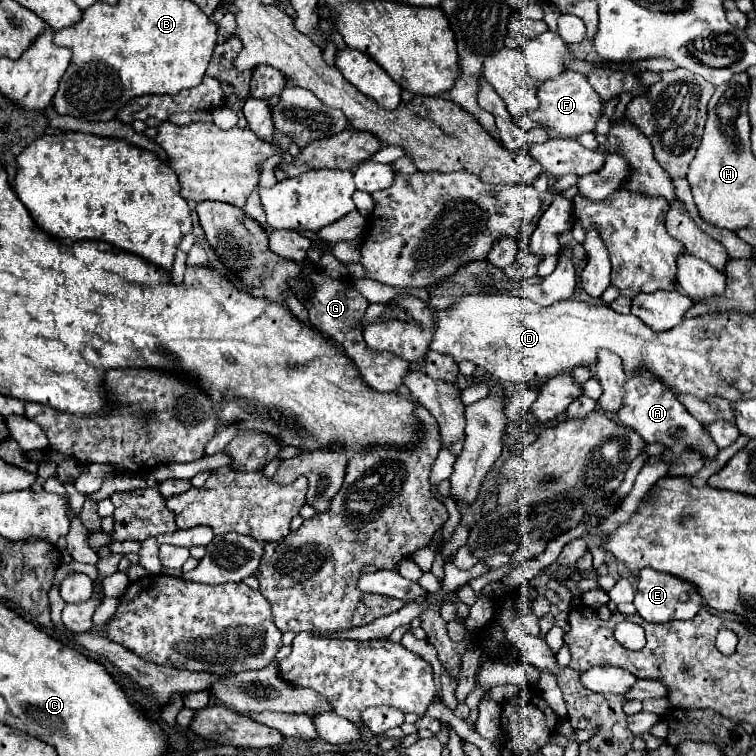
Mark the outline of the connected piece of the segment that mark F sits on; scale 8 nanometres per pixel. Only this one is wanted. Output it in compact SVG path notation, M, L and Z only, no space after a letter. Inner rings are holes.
M567 72L567 76L559 76L559 80L547 80L547 84L539 86L537 96L541 100L539 112L531 112L529 116L535 116L535 120L539 120L541 126L553 130L557 136L577 138L583 132L593 132L597 120L601 118L603 100L591 88L587 76L579 72Z

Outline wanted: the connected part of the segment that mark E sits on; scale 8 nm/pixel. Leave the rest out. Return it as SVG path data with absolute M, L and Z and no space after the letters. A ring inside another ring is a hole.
M647 566L639 574L639 584L637 584L637 594L635 594L633 604L639 612L639 616L643 616L647 622L663 624L669 620L691 620L699 612L703 598L699 594L699 590L695 588L695 584L681 580L667 572L655 572L653 568Z

